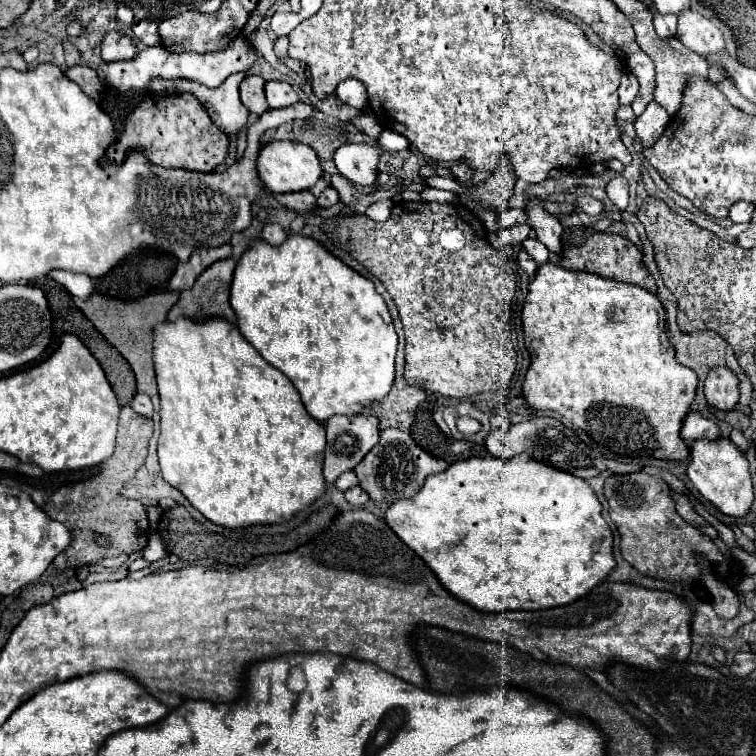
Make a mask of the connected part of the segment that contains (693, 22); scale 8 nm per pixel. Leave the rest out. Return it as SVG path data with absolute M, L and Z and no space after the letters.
M685 9L679 13L677 39L699 55L721 51L725 47L723 33L709 19L693 9Z

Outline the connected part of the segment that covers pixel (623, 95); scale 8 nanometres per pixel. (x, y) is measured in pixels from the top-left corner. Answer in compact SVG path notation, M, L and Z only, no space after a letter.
M625 71L621 77L621 85L619 85L619 101L631 105L637 91L639 91L639 79L631 71Z

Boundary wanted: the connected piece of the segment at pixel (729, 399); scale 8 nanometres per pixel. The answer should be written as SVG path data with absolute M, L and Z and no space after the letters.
M727 365L713 367L705 379L705 397L717 409L733 409L733 405L739 401L737 375Z

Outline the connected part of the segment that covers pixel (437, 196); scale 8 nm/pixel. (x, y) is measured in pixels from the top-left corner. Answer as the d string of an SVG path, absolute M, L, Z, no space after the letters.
M435 191L435 193L421 193L425 201L437 201L437 203L453 203L457 199L455 193L449 191Z

